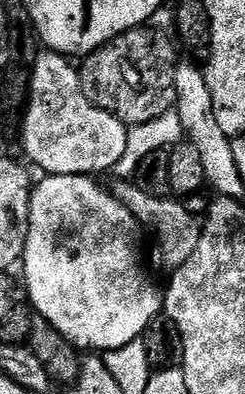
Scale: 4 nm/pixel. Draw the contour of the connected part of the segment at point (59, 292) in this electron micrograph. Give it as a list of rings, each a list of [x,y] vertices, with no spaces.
[[[47,175],[42,178],[44,181],[34,186],[31,190],[31,205],[25,218],[27,224],[27,242],[23,245],[23,255],[21,251],[21,265],[23,261],[23,277],[27,290],[27,299],[31,302],[31,308],[42,320],[45,320],[63,336],[66,341],[71,342],[80,351],[106,351],[125,347],[125,343],[133,343],[140,340],[144,331],[149,327],[153,318],[160,316],[164,308],[165,301],[161,296],[161,289],[155,286],[153,278],[147,274],[147,269],[143,266],[143,236],[144,230],[133,214],[115,198],[114,192],[102,189],[98,185],[98,180],[90,176],[78,177],[77,175],[57,175],[56,177]]]

